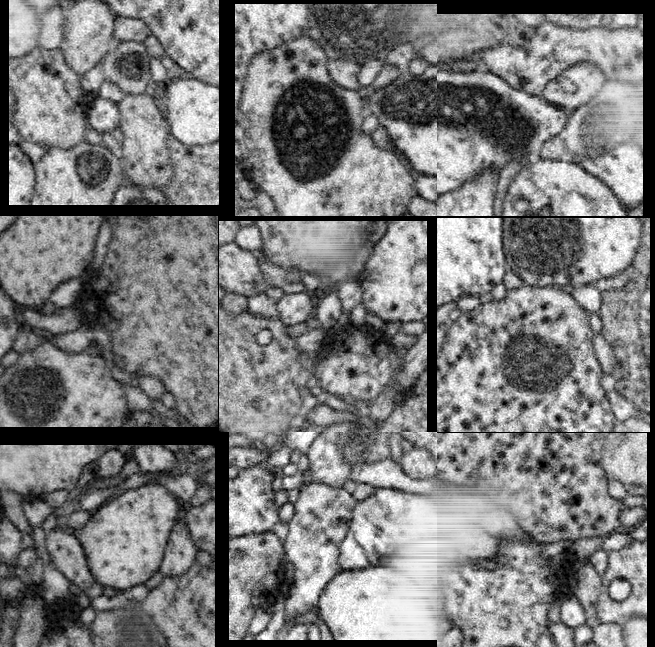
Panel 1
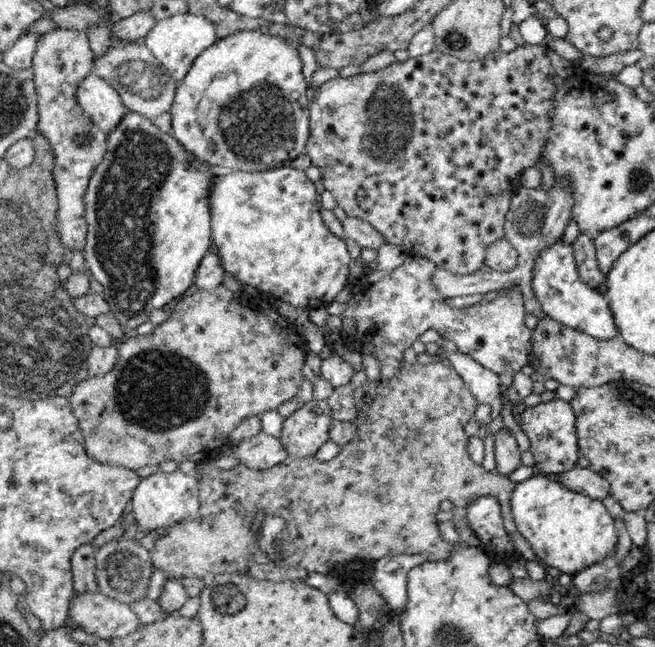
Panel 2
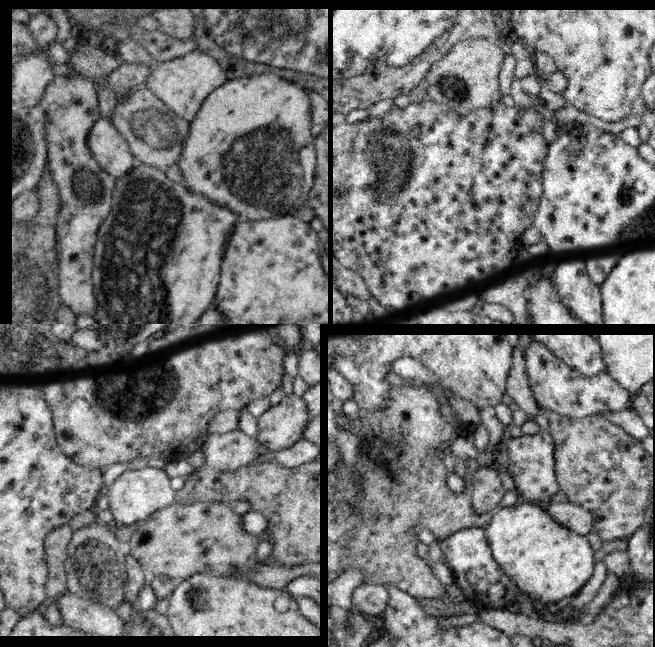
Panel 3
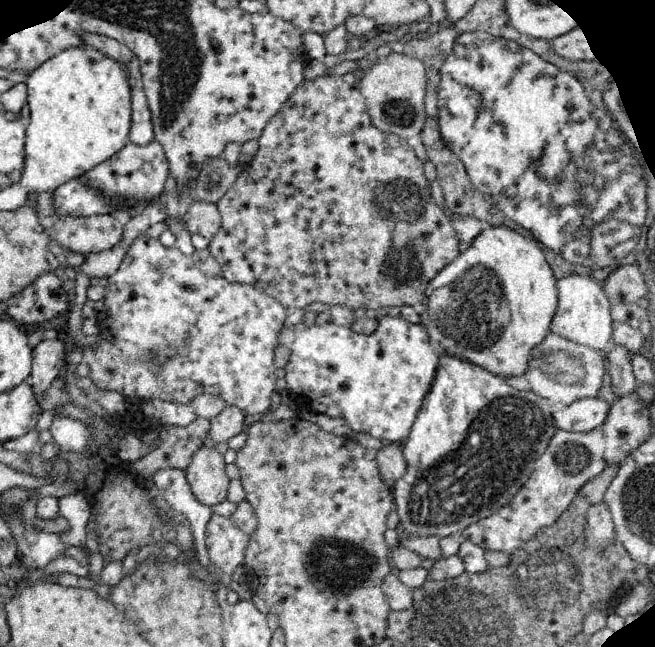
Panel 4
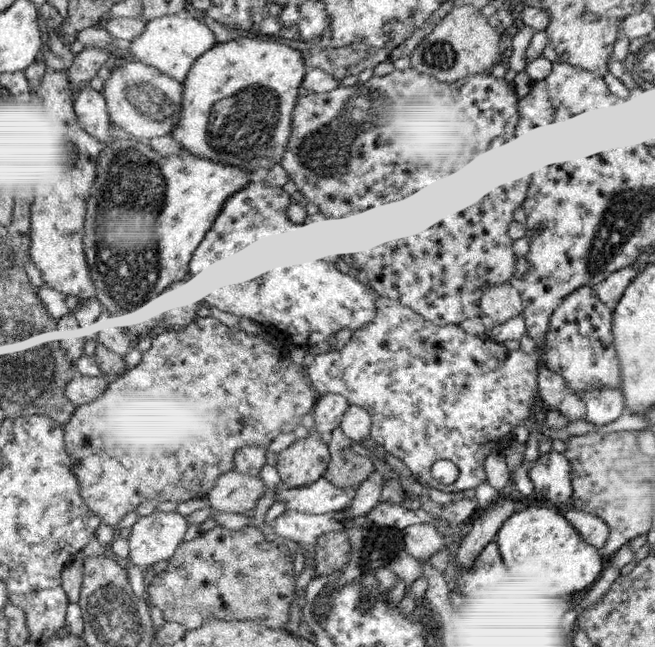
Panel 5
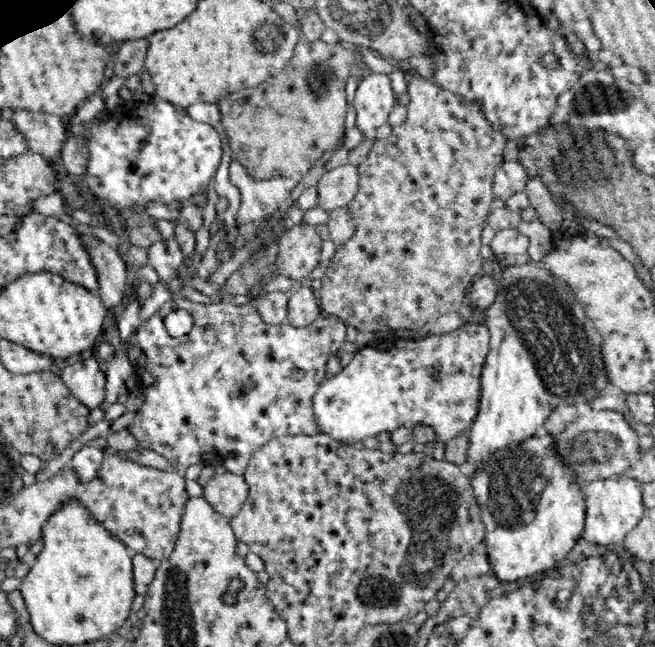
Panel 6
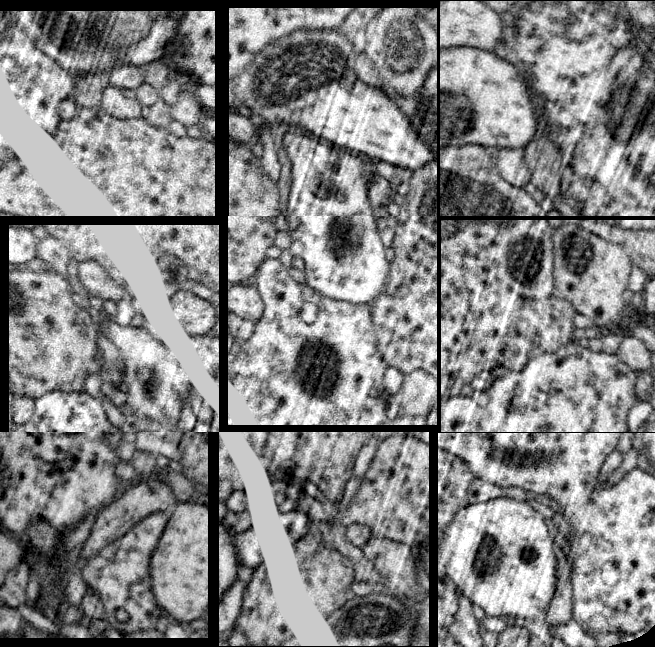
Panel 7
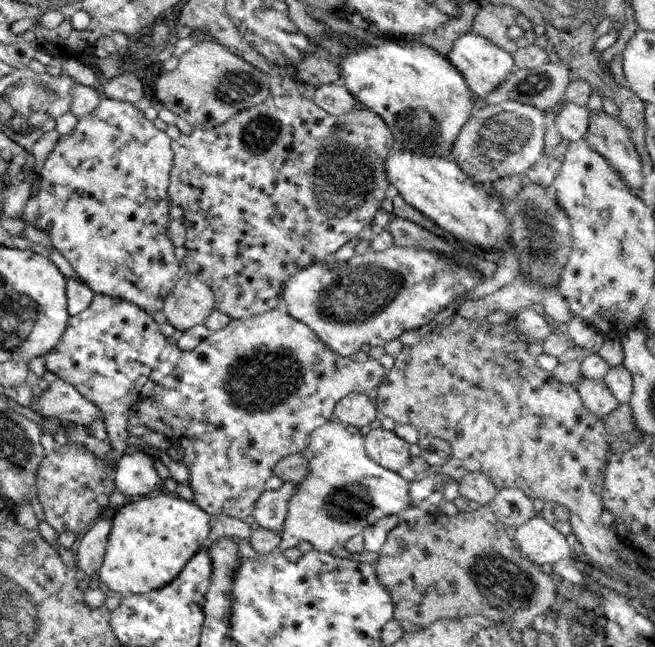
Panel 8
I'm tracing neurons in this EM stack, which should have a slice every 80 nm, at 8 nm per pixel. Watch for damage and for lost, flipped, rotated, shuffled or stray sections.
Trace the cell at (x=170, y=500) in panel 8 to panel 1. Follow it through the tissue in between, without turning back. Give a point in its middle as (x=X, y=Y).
(x=124, y=541)

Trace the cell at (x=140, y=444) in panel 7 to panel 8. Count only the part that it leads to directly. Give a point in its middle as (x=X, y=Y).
(x=269, y=513)

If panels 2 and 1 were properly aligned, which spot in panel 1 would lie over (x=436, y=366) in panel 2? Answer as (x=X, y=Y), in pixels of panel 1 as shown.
(x=295, y=405)

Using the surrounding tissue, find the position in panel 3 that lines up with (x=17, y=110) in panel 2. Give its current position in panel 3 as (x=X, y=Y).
(x=22, y=156)

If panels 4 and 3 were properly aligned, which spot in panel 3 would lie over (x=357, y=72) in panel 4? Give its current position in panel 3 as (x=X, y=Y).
(x=511, y=95)

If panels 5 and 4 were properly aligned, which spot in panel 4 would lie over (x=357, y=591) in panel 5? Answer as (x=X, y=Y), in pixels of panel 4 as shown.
(x=80, y=518)

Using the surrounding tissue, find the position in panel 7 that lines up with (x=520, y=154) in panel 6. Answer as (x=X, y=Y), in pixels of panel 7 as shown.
(x=95, y=88)

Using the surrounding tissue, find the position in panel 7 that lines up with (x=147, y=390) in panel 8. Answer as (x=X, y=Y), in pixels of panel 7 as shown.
(x=353, y=478)

